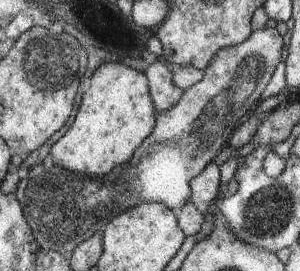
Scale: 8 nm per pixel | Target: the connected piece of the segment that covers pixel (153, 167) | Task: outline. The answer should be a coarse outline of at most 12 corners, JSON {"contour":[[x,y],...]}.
{"contour":[[276,27],[220,49],[132,159],[32,167],[16,194],[42,251],[142,203],[179,209],[258,105]]}

